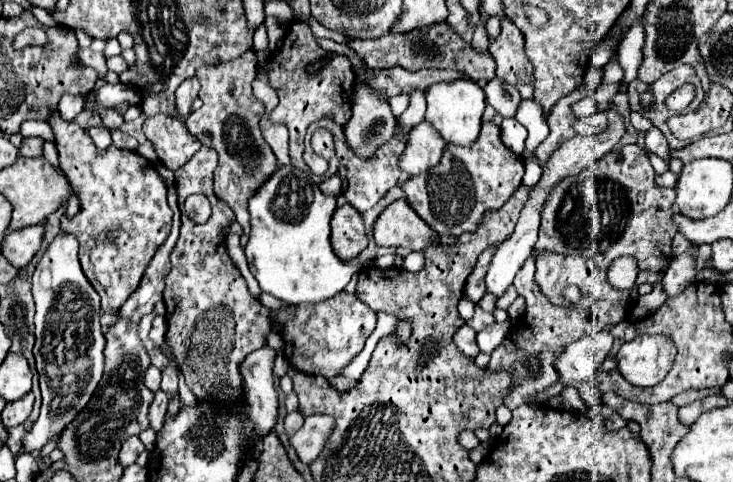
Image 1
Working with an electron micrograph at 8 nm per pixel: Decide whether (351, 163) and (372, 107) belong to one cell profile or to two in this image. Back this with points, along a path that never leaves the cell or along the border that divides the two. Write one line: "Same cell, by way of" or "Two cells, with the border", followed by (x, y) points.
Two cells, with the border (345, 125), (344, 133), (348, 145), (360, 157), (368, 158), (374, 154), (374, 151), (379, 146), (382, 146), (393, 137), (396, 117)

